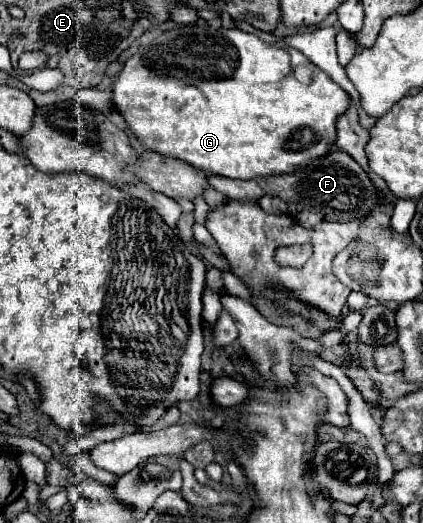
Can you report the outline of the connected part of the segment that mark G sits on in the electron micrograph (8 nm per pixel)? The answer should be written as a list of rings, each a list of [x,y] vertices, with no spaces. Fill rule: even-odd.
[[[191,23],[179,29],[173,29],[165,33],[169,39],[161,45],[149,45],[149,49],[139,49],[133,57],[127,59],[125,67],[117,75],[115,81],[115,91],[113,91],[113,103],[117,111],[123,115],[127,127],[133,131],[137,139],[143,141],[145,149],[163,153],[167,157],[181,159],[197,169],[203,169],[207,173],[223,175],[223,177],[233,177],[233,179],[251,179],[251,177],[265,177],[265,175],[283,175],[283,173],[293,173],[297,167],[303,167],[311,163],[317,157],[323,157],[329,153],[331,145],[337,141],[337,129],[335,123],[337,119],[347,111],[349,107],[349,95],[331,81],[331,77],[313,65],[303,53],[297,49],[289,49],[285,45],[269,45],[261,41],[259,37],[239,31],[239,29],[225,29],[225,27],[211,27],[205,23]]]

